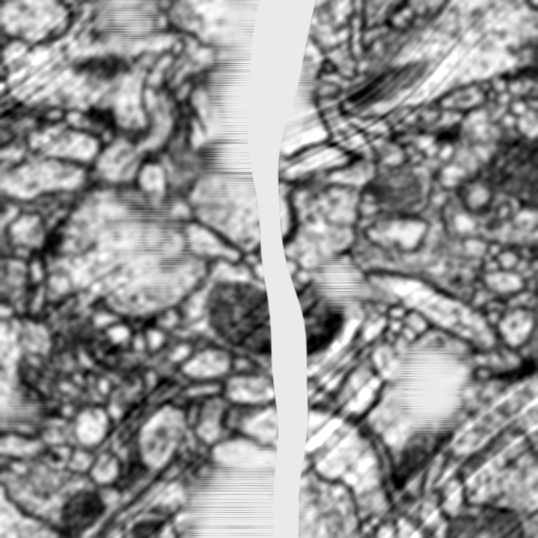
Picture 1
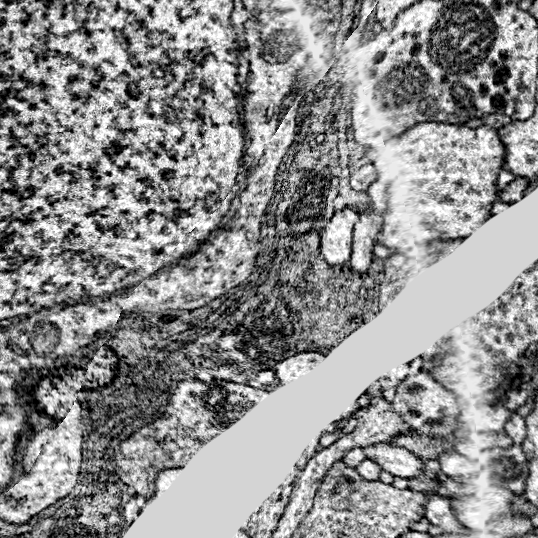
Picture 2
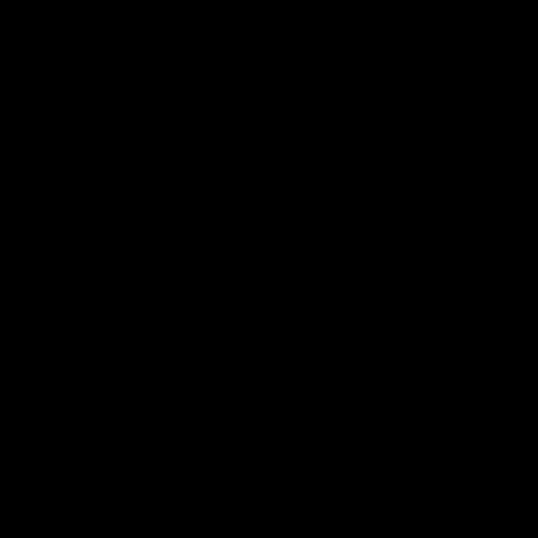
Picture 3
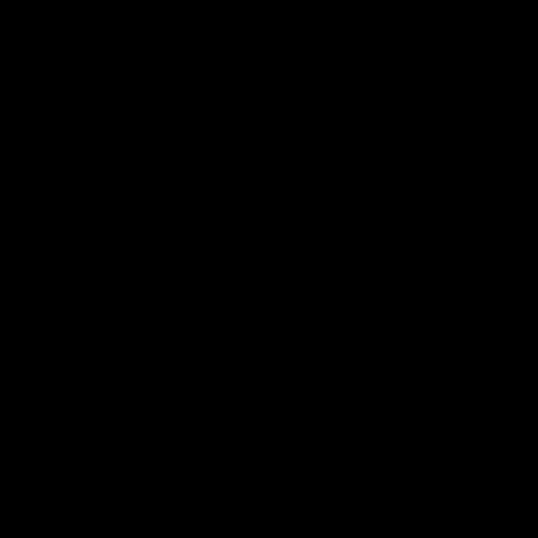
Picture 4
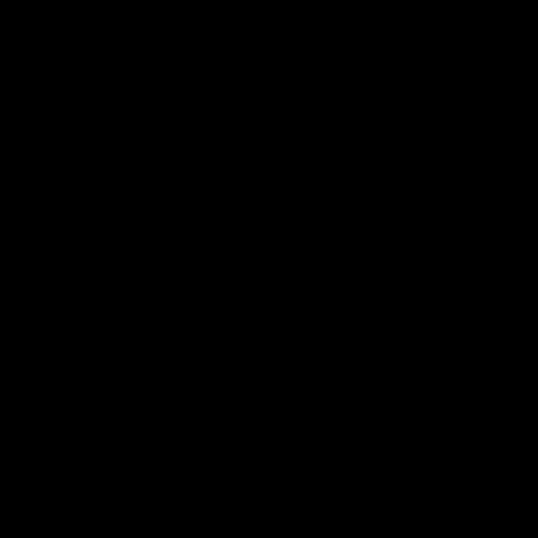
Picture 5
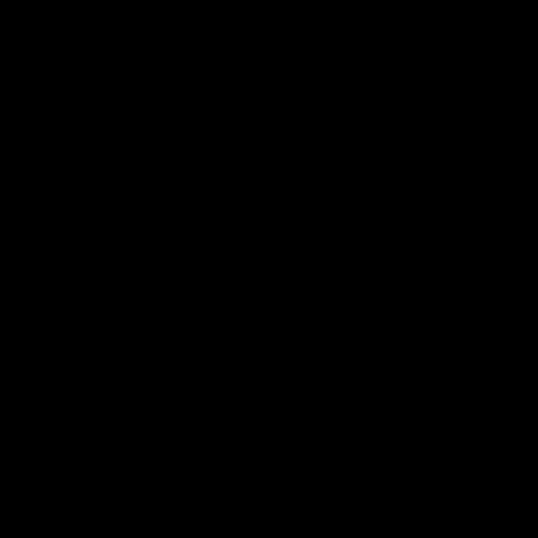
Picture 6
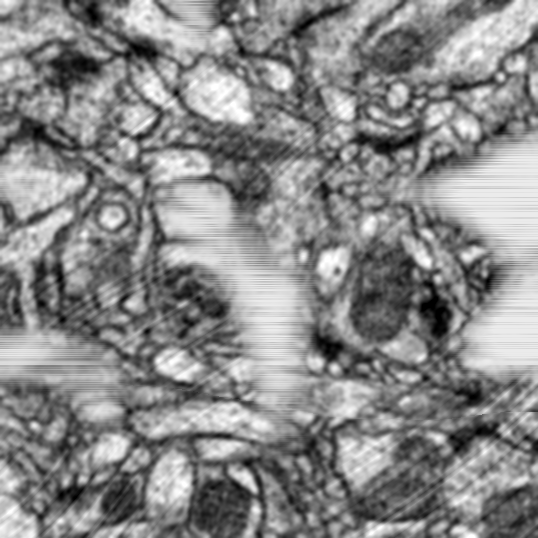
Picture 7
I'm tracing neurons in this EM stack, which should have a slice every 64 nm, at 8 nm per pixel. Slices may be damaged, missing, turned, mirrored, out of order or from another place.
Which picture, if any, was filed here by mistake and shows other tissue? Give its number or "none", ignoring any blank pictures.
2

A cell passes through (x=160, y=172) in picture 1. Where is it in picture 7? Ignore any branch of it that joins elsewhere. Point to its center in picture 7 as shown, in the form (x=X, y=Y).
(x=121, y=149)

